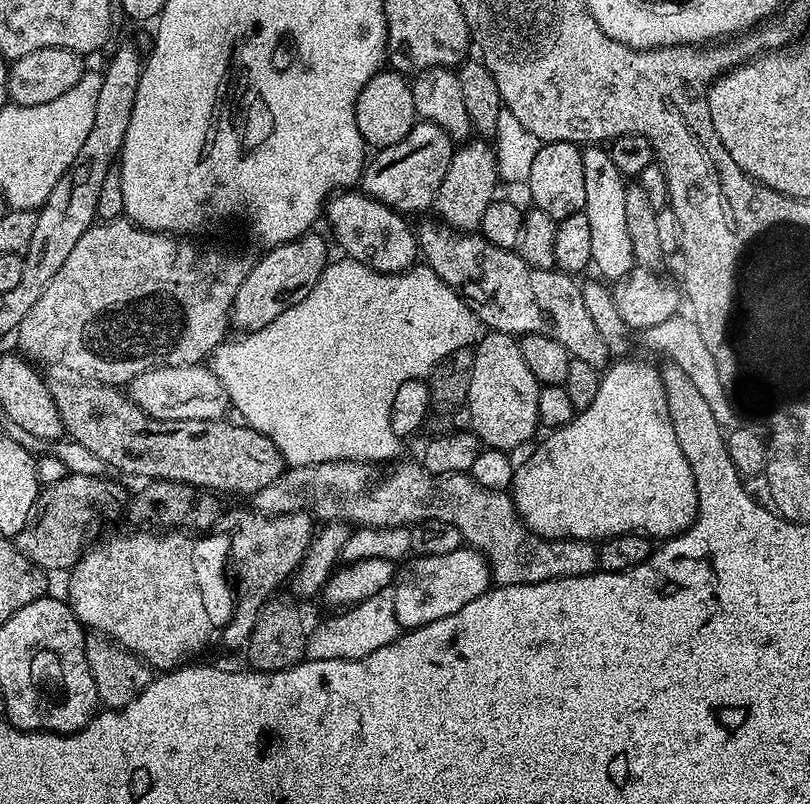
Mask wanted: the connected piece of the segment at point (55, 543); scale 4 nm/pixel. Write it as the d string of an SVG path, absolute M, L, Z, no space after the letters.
M70 474L49 488L41 487L26 526L14 537L16 549L31 564L51 570L71 570L85 551L88 527L100 520L103 512L112 512L124 500L124 488L104 476Z

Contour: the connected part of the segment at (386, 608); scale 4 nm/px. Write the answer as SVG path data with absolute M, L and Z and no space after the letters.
M391 587L378 590L364 601L352 607L333 611L321 624L311 625L306 642L305 657L310 660L357 660L390 646L400 635L402 629L394 610L395 591Z

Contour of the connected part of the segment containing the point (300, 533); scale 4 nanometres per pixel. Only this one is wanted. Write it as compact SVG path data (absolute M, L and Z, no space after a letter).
M249 508L225 511L222 516L222 528L228 537L230 564L235 576L234 611L232 619L222 629L224 644L228 648L243 649L247 645L260 613L273 599L272 591L295 573L314 535L314 520L308 512L269 516L266 512Z

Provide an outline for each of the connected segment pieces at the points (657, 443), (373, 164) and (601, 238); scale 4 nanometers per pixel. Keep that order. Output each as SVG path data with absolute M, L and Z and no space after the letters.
M620 358L601 375L598 394L590 406L579 409L568 424L553 428L547 433L548 437L529 454L524 465L517 467L512 474L510 495L516 503L516 512L524 524L534 534L545 536L547 540L586 540L603 542L610 536L621 536L627 532L638 532L649 538L671 538L684 532L696 520L698 510L698 490L694 482L694 474L690 470L690 462L686 462L686 454L682 454L682 446L678 446L678 438L674 434L672 419L668 416L666 406L666 390L660 381L660 368L647 364L644 360Z
M417 122L402 142L379 149L373 155L376 157L365 163L359 187L395 212L409 214L424 212L427 208L429 211L436 203L438 186L442 186L442 178L446 178L446 170L450 170L453 151L454 141L448 137L446 130L442 130L442 126Z
M588 146L582 151L582 170L586 174L586 202L583 212L590 218L590 254L592 264L600 267L600 272L609 281L616 282L628 275L634 267L632 251L630 250L630 234L626 234L626 198L624 189L626 177L614 166L614 158L610 158L608 148L604 146Z

